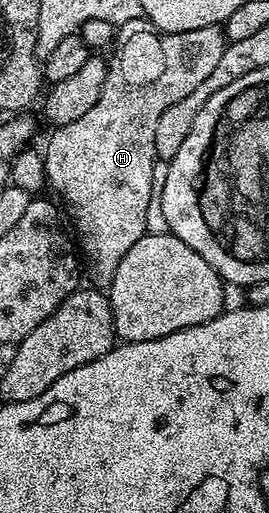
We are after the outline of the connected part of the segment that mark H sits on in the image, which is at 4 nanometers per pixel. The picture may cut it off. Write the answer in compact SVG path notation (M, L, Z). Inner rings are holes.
M143 17L119 23L114 42L117 47L120 45L120 53L108 62L106 84L102 88L102 96L98 96L98 104L94 104L86 116L74 120L74 124L55 127L48 143L42 146L48 186L64 197L63 205L66 210L68 205L67 213L70 218L72 213L76 221L74 234L78 239L79 253L86 259L86 278L96 288L112 285L114 272L118 272L118 264L122 264L122 256L126 256L126 252L130 252L130 248L134 248L146 233L146 208L150 208L154 164L158 161L154 128L158 128L162 112L166 112L170 104L178 104L178 100L183 100L189 92L194 92L194 88L214 72L226 45L220 26L165 34Z

